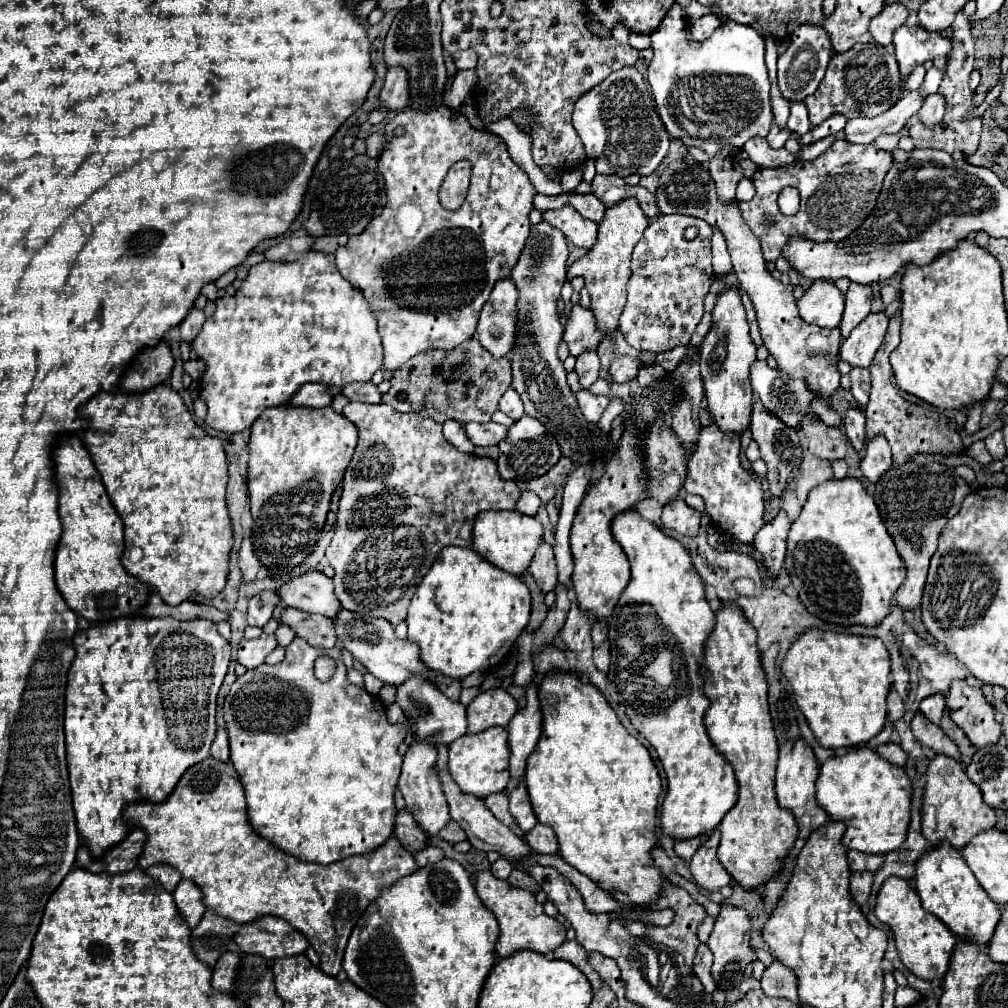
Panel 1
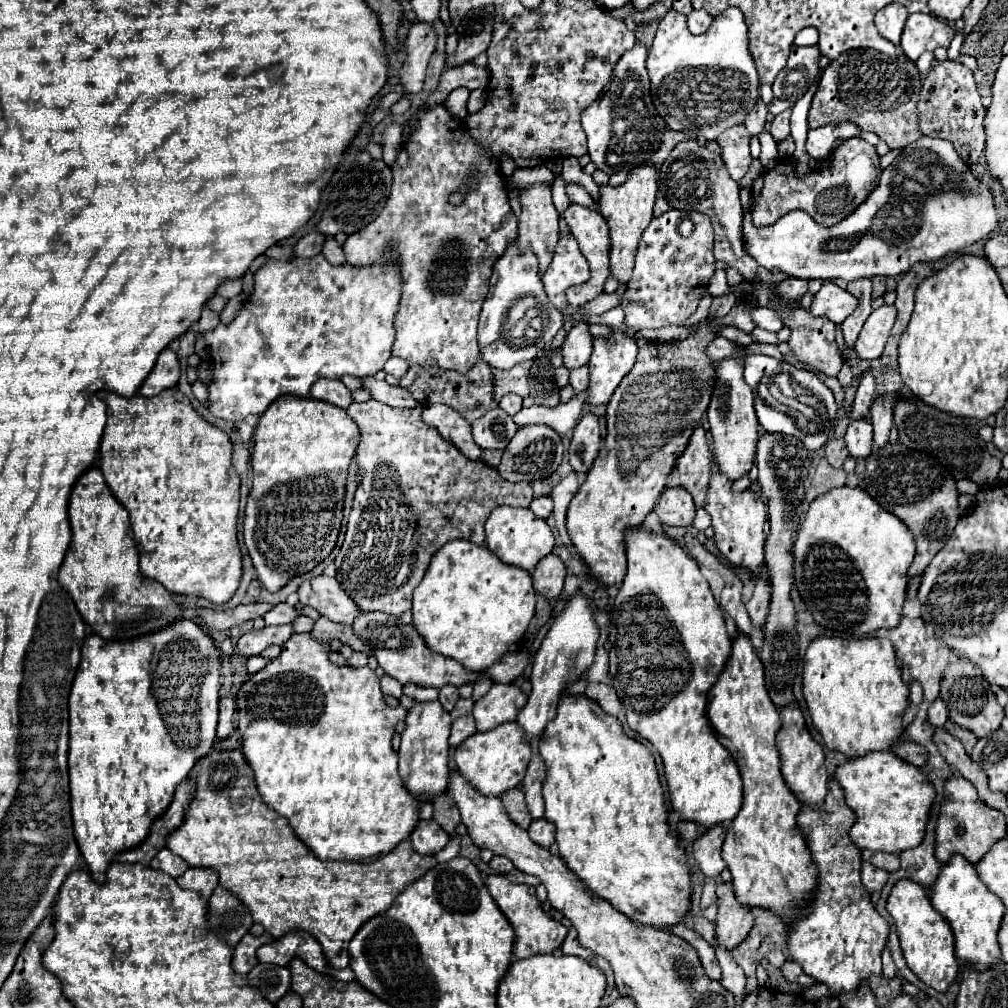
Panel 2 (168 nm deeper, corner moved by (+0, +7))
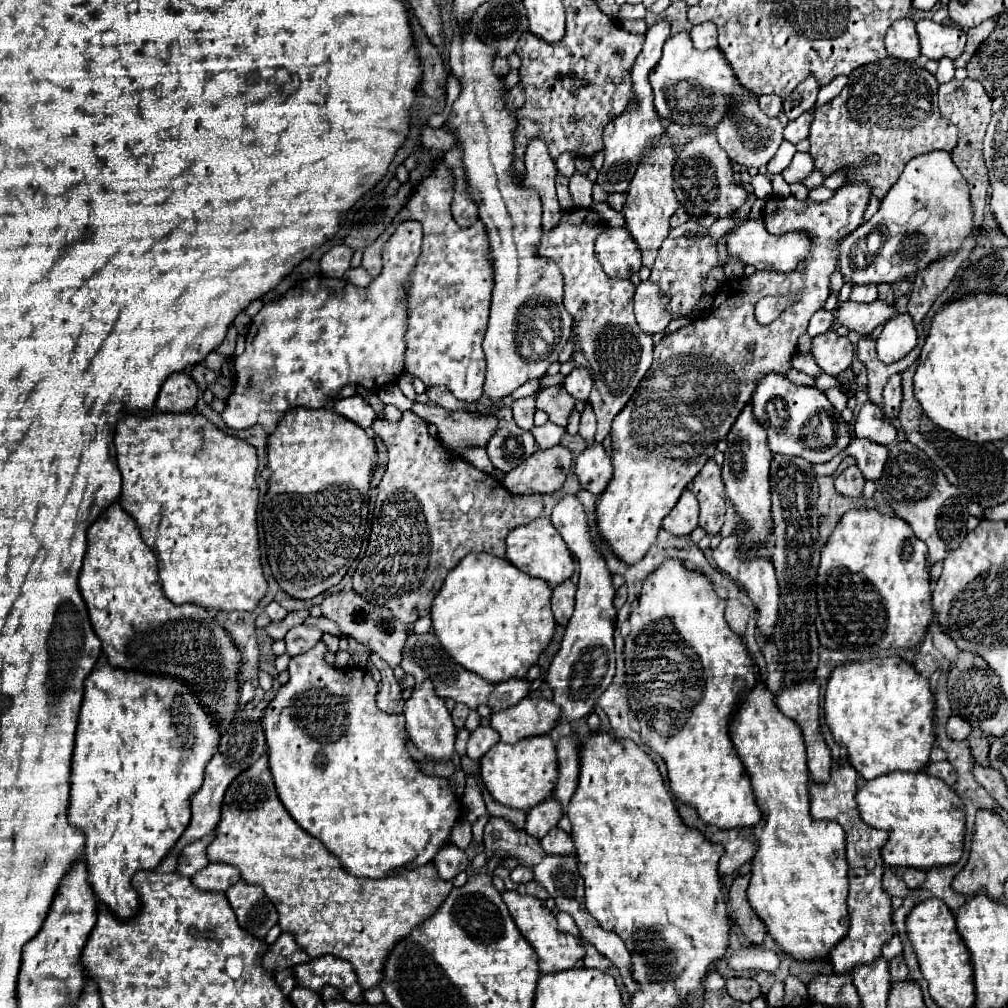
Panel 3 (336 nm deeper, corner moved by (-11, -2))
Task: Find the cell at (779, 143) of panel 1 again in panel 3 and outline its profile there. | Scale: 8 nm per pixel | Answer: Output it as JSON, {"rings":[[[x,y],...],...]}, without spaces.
{"rings":[[[813,111],[797,117],[795,121],[789,121],[787,127],[785,127],[785,139],[793,145],[797,145],[799,141],[807,139],[809,137],[809,125],[813,121]]]}

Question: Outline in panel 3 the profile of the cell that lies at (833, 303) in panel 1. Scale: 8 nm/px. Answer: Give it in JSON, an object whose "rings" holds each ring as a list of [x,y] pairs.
{"rings":[[[845,301],[841,303],[841,307],[837,311],[833,311],[835,323],[833,329],[837,325],[845,325],[851,331],[857,331],[859,335],[867,335],[871,333],[875,327],[885,325],[889,319],[895,317],[895,307],[885,303],[885,301],[873,301],[873,303],[853,303],[853,301]]]}

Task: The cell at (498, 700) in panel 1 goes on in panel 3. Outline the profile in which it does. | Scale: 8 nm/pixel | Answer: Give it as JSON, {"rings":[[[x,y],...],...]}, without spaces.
{"rings":[[[525,697],[515,707],[493,713],[491,727],[497,729],[501,741],[517,743],[525,737],[547,735],[557,727],[561,717],[561,707],[557,707],[549,699],[533,699]]]}

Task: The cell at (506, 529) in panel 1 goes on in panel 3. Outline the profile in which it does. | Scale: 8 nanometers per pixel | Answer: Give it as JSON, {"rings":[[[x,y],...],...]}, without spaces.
{"rings":[[[535,519],[529,525],[521,525],[513,529],[507,537],[507,559],[521,571],[525,571],[531,577],[539,577],[547,581],[551,587],[557,587],[565,579],[571,579],[575,571],[575,563],[571,557],[571,551],[565,547],[565,541],[561,535],[557,535],[557,529],[549,519]]]}

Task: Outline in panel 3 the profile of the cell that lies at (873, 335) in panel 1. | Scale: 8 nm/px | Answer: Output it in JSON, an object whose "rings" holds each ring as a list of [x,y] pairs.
{"rings":[[[909,313],[895,315],[881,331],[877,339],[877,357],[883,363],[895,363],[903,359],[917,345],[917,331]]]}

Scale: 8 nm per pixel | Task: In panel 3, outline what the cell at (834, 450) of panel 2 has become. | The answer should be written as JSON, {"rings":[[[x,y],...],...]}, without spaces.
{"rings":[[[851,465],[835,479],[835,491],[845,497],[861,497],[865,485],[865,477],[857,471],[857,465]]]}

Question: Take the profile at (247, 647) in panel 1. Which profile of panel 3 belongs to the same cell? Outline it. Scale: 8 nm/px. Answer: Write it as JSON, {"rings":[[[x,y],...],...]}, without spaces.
{"rings":[[[297,625],[293,627],[287,637],[285,637],[285,643],[287,643],[287,653],[291,657],[295,655],[301,655],[305,651],[309,651],[311,647],[315,647],[323,637],[323,631],[319,631],[317,627],[307,627],[307,625]]]}

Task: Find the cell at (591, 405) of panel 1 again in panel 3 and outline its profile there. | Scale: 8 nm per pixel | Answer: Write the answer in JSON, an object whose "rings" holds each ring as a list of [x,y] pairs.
{"rings":[[[599,443],[587,447],[575,461],[575,475],[585,491],[601,495],[613,477],[611,457],[605,453],[605,449]]]}

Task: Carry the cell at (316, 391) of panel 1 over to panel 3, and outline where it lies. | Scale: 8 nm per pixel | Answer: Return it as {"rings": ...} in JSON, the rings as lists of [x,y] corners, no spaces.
{"rings":[[[353,395],[347,399],[341,399],[333,405],[333,409],[337,413],[341,413],[343,417],[351,419],[353,423],[357,423],[363,429],[369,429],[373,425],[373,421],[377,419],[377,413],[373,411],[373,407],[367,403],[367,399],[363,399],[361,395]]]}

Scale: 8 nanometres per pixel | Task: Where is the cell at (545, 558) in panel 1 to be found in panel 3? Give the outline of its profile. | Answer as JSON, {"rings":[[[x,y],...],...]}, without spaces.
{"rings":[[[565,581],[553,589],[553,599],[551,599],[553,615],[555,615],[555,621],[563,627],[567,627],[575,609],[575,591],[577,587],[573,585],[573,581]]]}

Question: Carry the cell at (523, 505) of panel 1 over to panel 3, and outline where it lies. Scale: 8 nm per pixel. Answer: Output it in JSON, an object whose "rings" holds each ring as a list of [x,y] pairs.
{"rings":[[[565,495],[555,505],[551,523],[567,543],[573,557],[579,561],[579,585],[577,585],[575,613],[565,629],[561,649],[549,667],[547,683],[555,693],[553,701],[563,709],[561,721],[577,721],[591,713],[597,699],[609,687],[615,675],[615,649],[613,649],[613,631],[617,619],[617,609],[613,607],[615,587],[611,583],[611,573],[605,565],[603,553],[591,541],[585,507],[575,495]]]}

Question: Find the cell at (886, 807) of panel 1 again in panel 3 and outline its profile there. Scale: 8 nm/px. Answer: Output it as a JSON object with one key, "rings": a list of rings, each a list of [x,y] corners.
{"rings":[[[895,771],[891,775],[881,775],[873,781],[867,781],[863,789],[857,791],[859,811],[871,827],[883,829],[889,833],[887,845],[881,849],[883,861],[889,867],[915,867],[915,869],[929,869],[929,867],[947,867],[955,865],[963,855],[963,837],[965,837],[965,805],[961,797],[941,779],[927,775],[925,771],[909,773],[909,771]]]}

